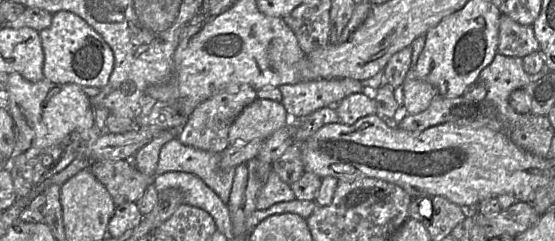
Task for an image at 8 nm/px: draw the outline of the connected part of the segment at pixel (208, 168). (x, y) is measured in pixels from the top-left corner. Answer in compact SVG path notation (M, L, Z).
M177 137L161 148L156 175L166 172L194 174L213 189L224 203L228 203L235 168L222 170L220 161L221 153L183 145Z

